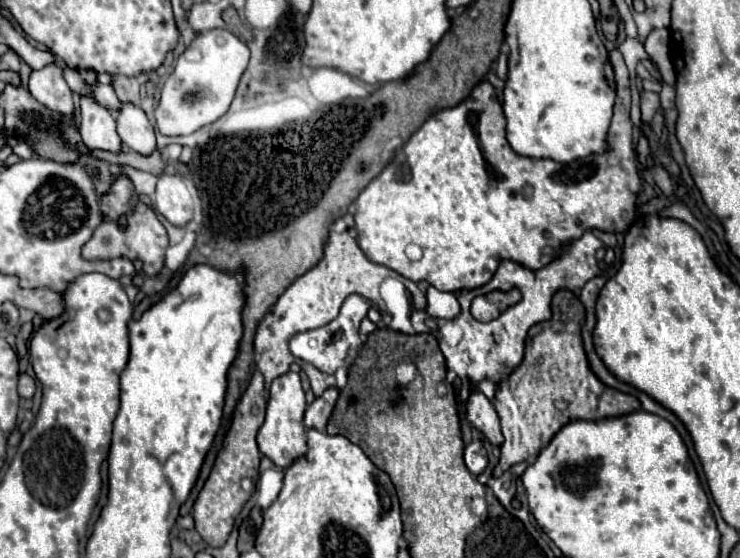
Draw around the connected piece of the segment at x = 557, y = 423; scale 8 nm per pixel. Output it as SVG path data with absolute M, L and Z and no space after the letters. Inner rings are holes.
M561 289L559 293L555 297L561 299L561 303L555 303L555 309L557 305L561 307L561 311L555 311L555 321L559 323L539 323L533 327L533 339L527 341L521 365L507 377L507 381L499 383L495 393L495 409L505 437L499 465L493 471L495 475L501 475L515 463L537 457L539 451L549 445L551 437L571 421L621 417L641 409L633 395L625 395L603 385L589 369L581 341L585 307L571 291Z

